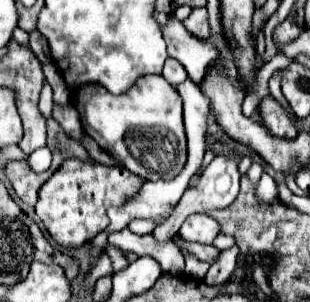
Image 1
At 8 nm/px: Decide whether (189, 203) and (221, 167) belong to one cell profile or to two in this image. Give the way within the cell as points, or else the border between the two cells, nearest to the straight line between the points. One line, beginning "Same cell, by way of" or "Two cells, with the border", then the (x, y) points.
Same cell, by way of (212, 179)

